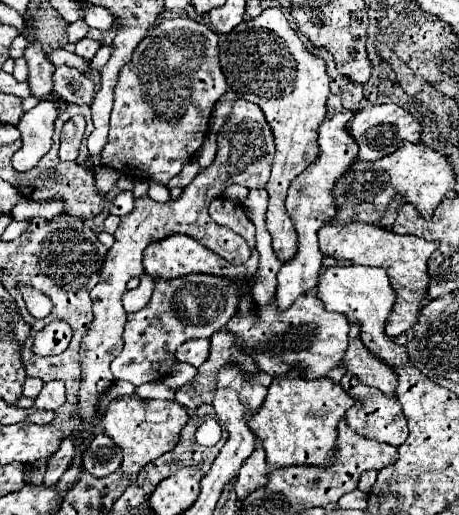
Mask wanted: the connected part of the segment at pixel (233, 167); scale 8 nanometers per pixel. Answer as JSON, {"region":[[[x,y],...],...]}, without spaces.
{"region":[[[237,98],[233,102],[231,114],[227,116],[227,120],[225,120],[225,124],[217,136],[217,144],[219,144],[219,150],[217,150],[215,162],[209,168],[205,168],[203,172],[199,172],[199,176],[195,176],[195,180],[181,192],[179,200],[169,200],[165,204],[159,204],[159,202],[153,202],[149,196],[135,198],[135,210],[129,216],[123,216],[119,222],[119,228],[115,232],[115,244],[109,250],[105,264],[103,264],[103,270],[101,270],[101,280],[91,290],[93,322],[91,322],[89,330],[83,334],[81,348],[79,348],[81,390],[79,390],[79,426],[77,426],[79,434],[75,438],[77,454],[71,460],[71,466],[67,468],[67,472],[61,476],[61,480],[55,486],[59,498],[65,498],[67,492],[75,486],[75,482],[81,476],[81,470],[83,470],[81,458],[83,458],[83,452],[87,448],[87,440],[91,440],[95,436],[93,432],[97,428],[95,422],[99,416],[97,414],[99,396],[113,384],[113,374],[109,370],[109,364],[115,356],[119,356],[121,348],[123,348],[121,334],[123,334],[125,316],[127,316],[123,306],[121,306],[121,296],[125,294],[125,290],[127,290],[125,286],[131,278],[145,274],[143,264],[141,264],[141,256],[143,256],[145,248],[149,244],[165,240],[173,234],[187,234],[231,264],[243,264],[251,256],[247,242],[239,234],[235,234],[229,228],[217,226],[209,218],[207,206],[229,184],[241,184],[249,190],[251,188],[263,188],[267,184],[271,160],[275,154],[275,142],[271,136],[271,128],[267,128],[267,120],[263,120],[261,108],[253,102]]]}

